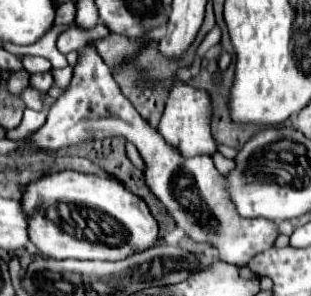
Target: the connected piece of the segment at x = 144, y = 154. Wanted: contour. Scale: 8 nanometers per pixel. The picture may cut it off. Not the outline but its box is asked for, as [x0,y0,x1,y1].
[16,47,278,267]

